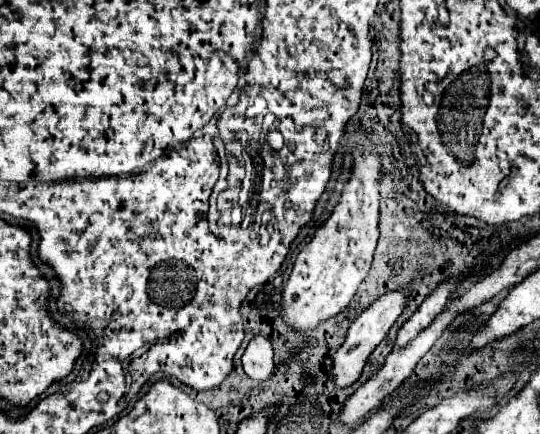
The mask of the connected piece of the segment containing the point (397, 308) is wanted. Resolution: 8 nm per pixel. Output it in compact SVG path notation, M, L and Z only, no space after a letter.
M397 291L397 293L387 293L383 297L379 297L373 305L369 305L349 327L347 331L347 339L345 343L333 353L333 367L331 367L331 375L333 375L333 383L341 389L351 387L363 373L363 367L369 359L369 355L375 351L375 347L385 339L385 335L389 333L389 329L393 327L395 319L401 315L403 305L407 301L407 293L405 291Z

